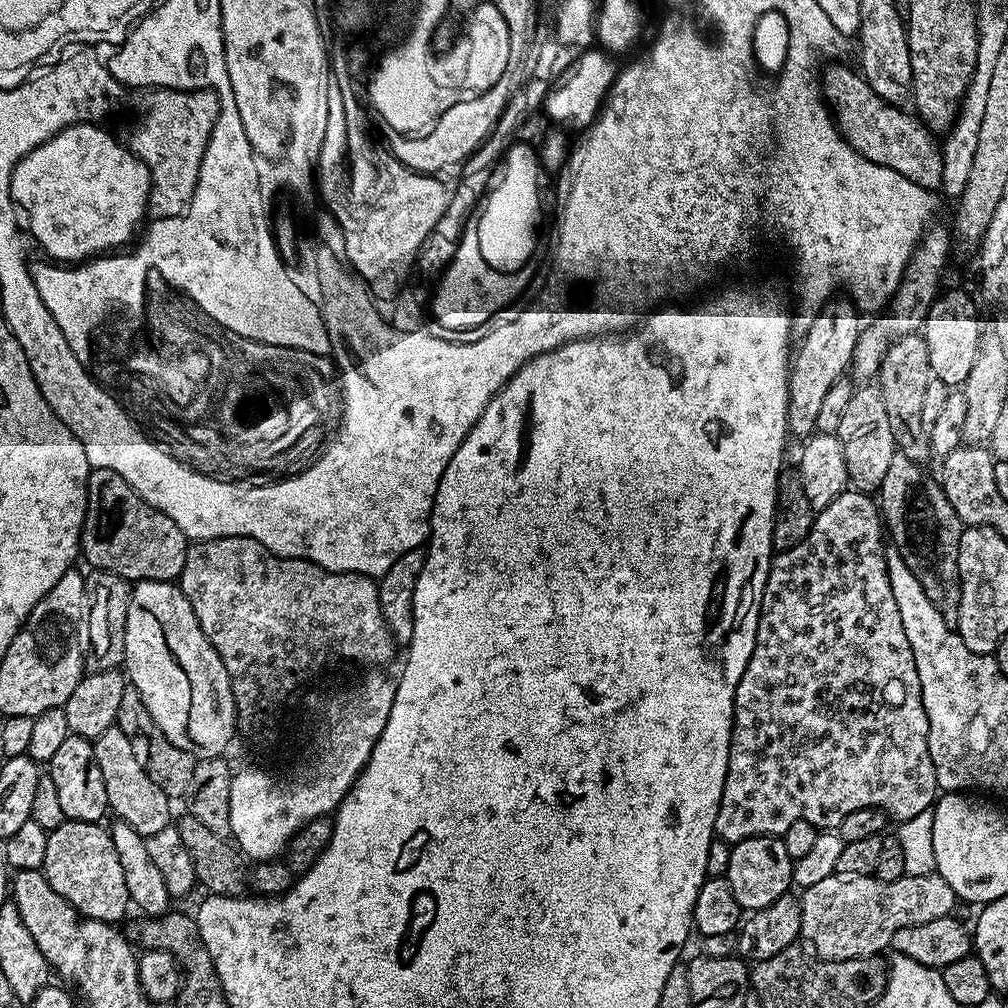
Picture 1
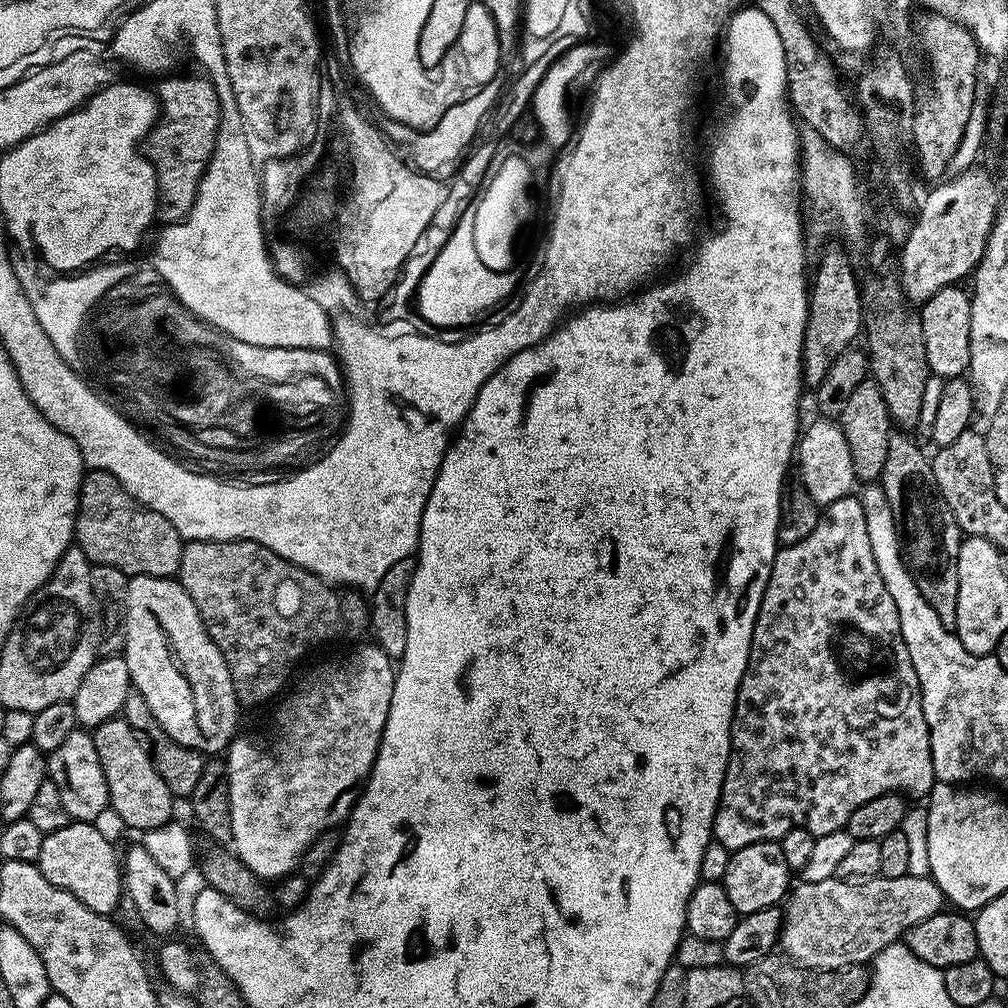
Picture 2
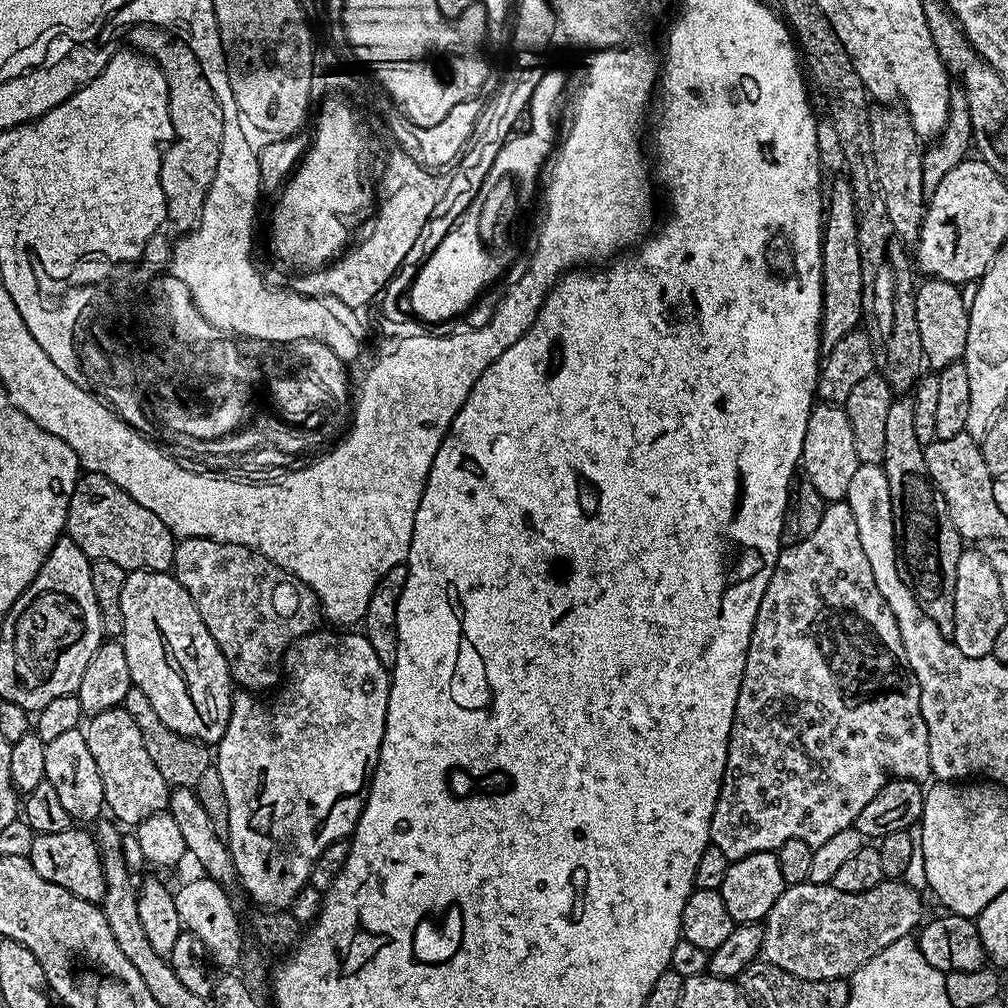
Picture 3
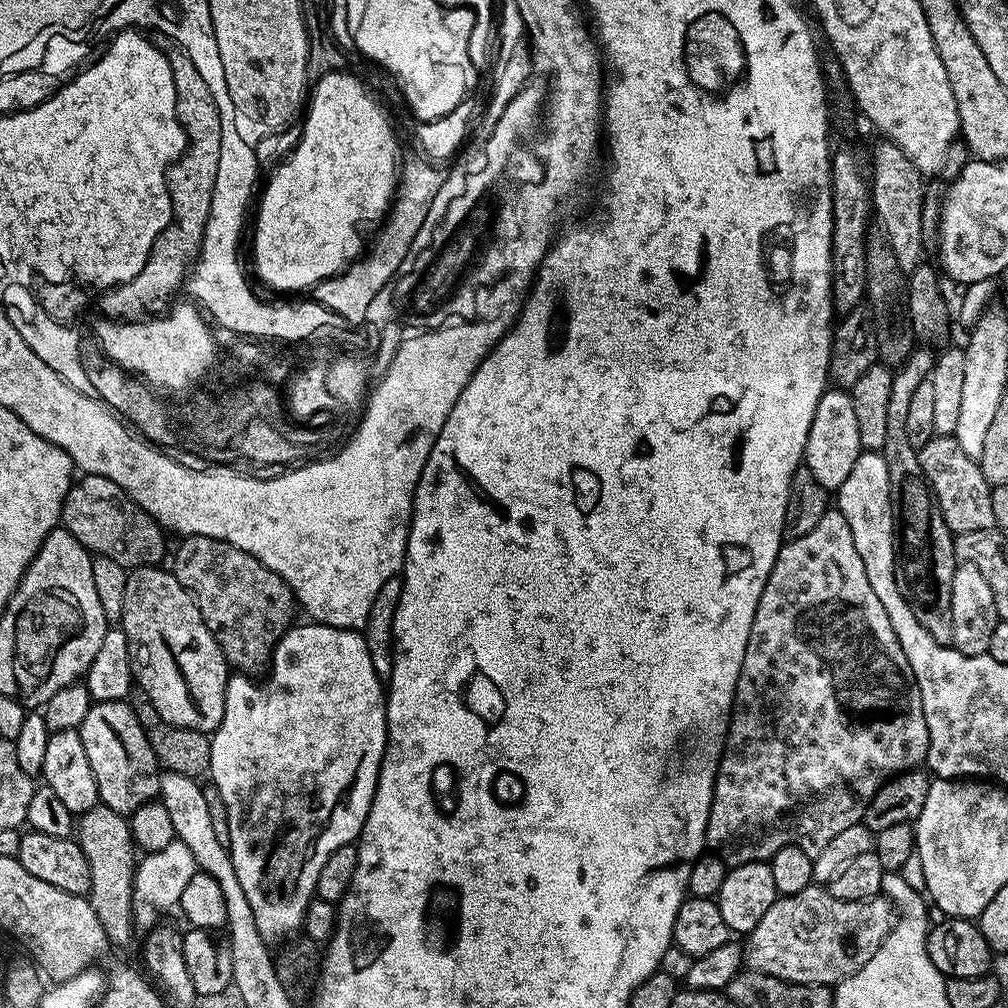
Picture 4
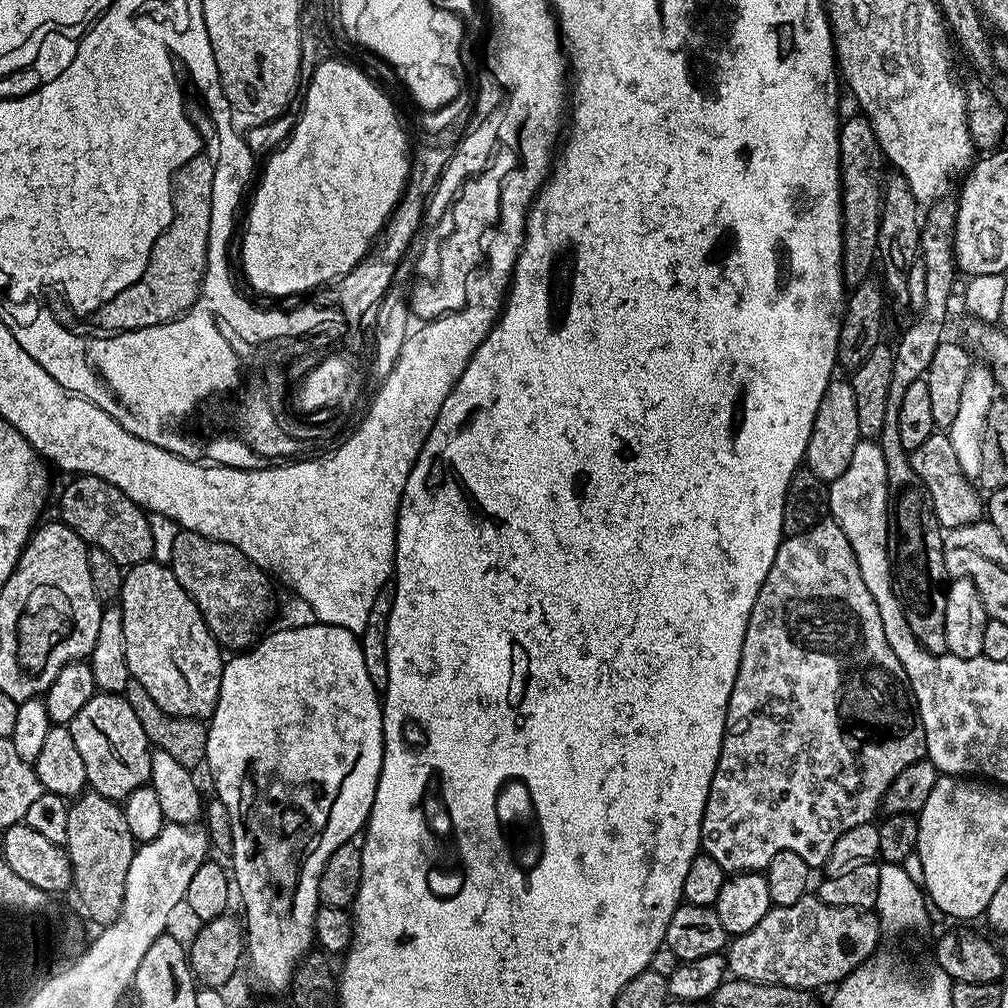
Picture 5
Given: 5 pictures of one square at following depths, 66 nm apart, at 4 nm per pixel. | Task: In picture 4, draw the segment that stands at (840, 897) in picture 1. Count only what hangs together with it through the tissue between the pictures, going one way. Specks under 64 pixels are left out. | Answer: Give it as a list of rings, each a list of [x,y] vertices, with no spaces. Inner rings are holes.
[[[809,886],[793,896],[780,896],[766,910],[762,922],[747,933],[744,959],[747,967],[791,984],[835,986],[853,976],[896,925],[898,913],[883,895],[871,900],[842,902],[824,886]]]

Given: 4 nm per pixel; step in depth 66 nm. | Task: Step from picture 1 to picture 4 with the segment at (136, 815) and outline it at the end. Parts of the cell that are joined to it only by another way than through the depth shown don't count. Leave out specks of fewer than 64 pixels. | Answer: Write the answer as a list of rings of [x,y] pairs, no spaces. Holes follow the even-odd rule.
[[[127,699],[93,703],[86,718],[82,718],[78,731],[90,761],[90,770],[94,770],[99,803],[128,818],[143,804],[153,803],[159,797],[162,769],[142,730],[142,722],[138,722],[136,709]]]

